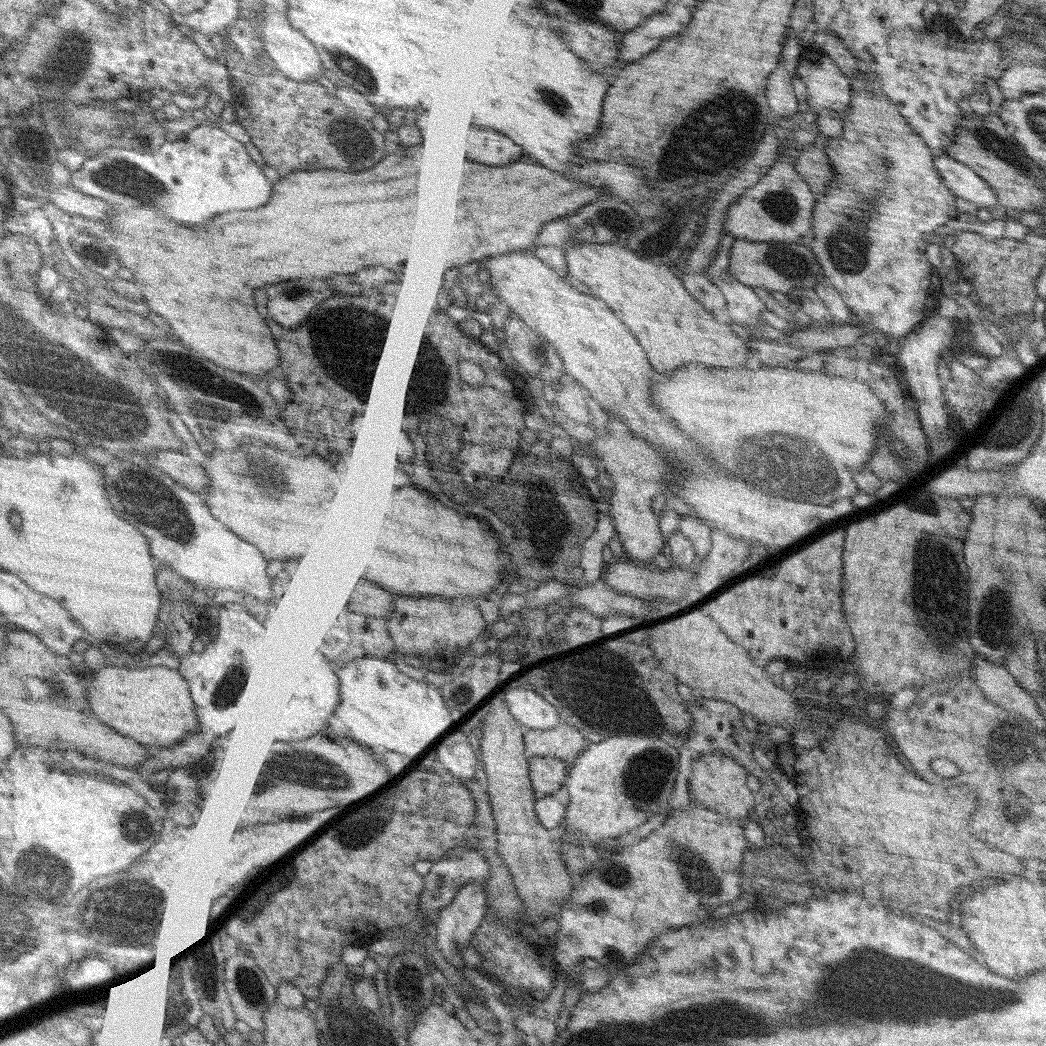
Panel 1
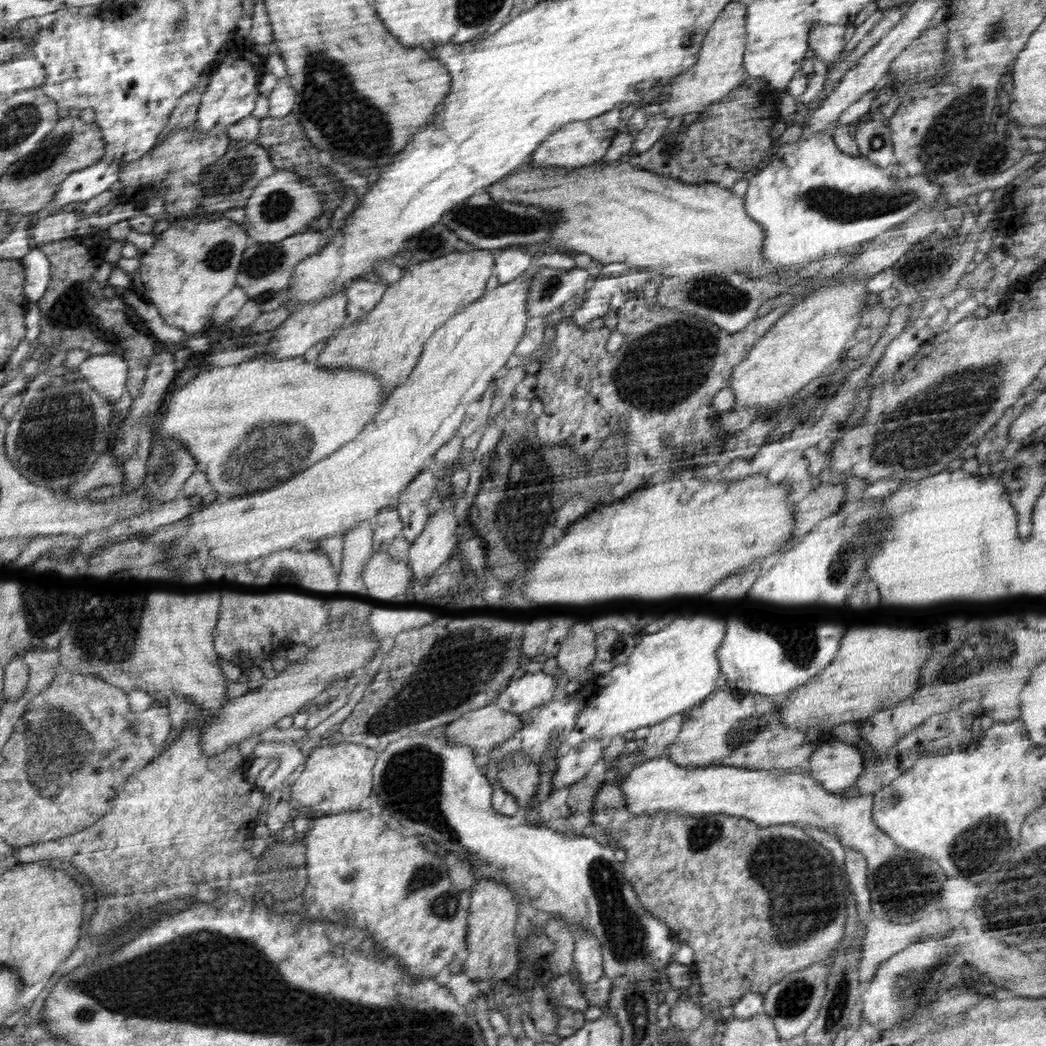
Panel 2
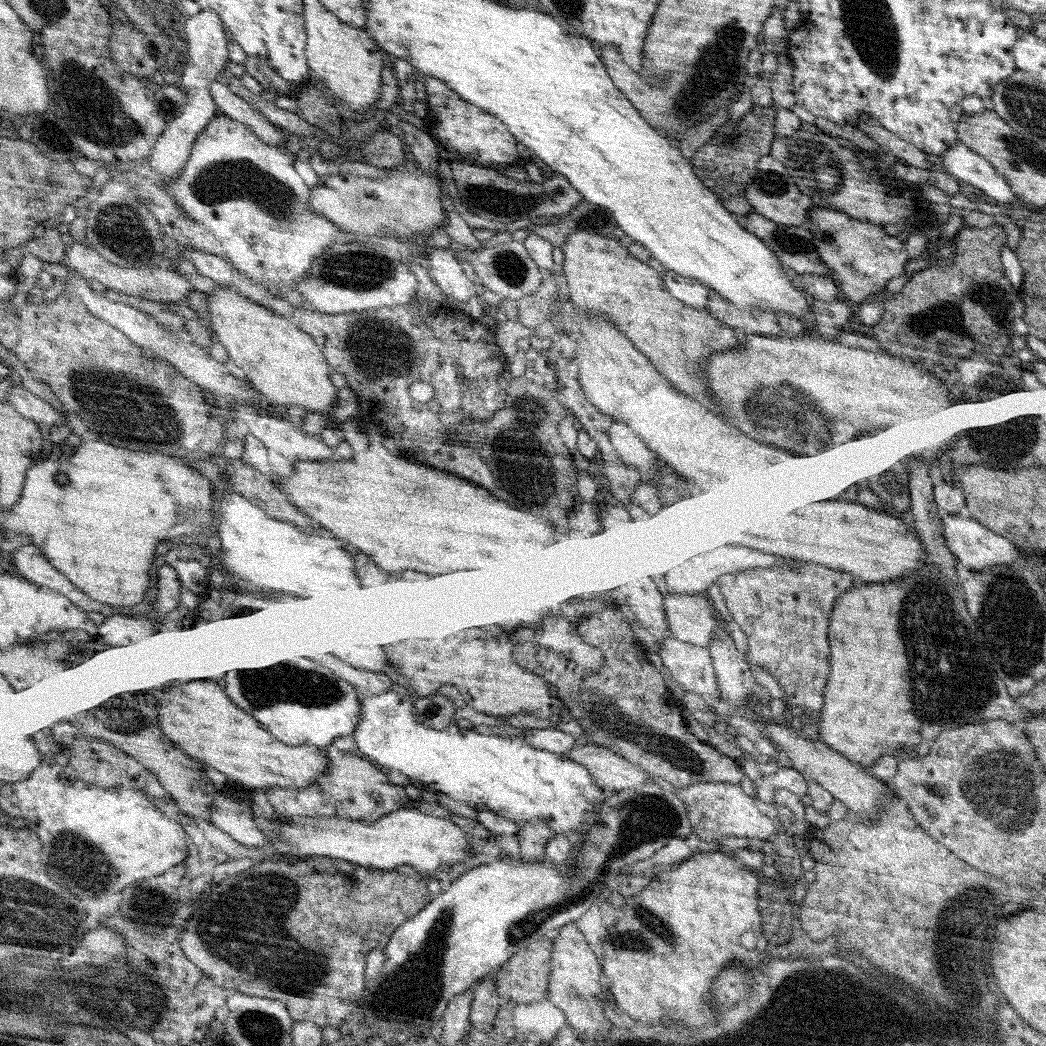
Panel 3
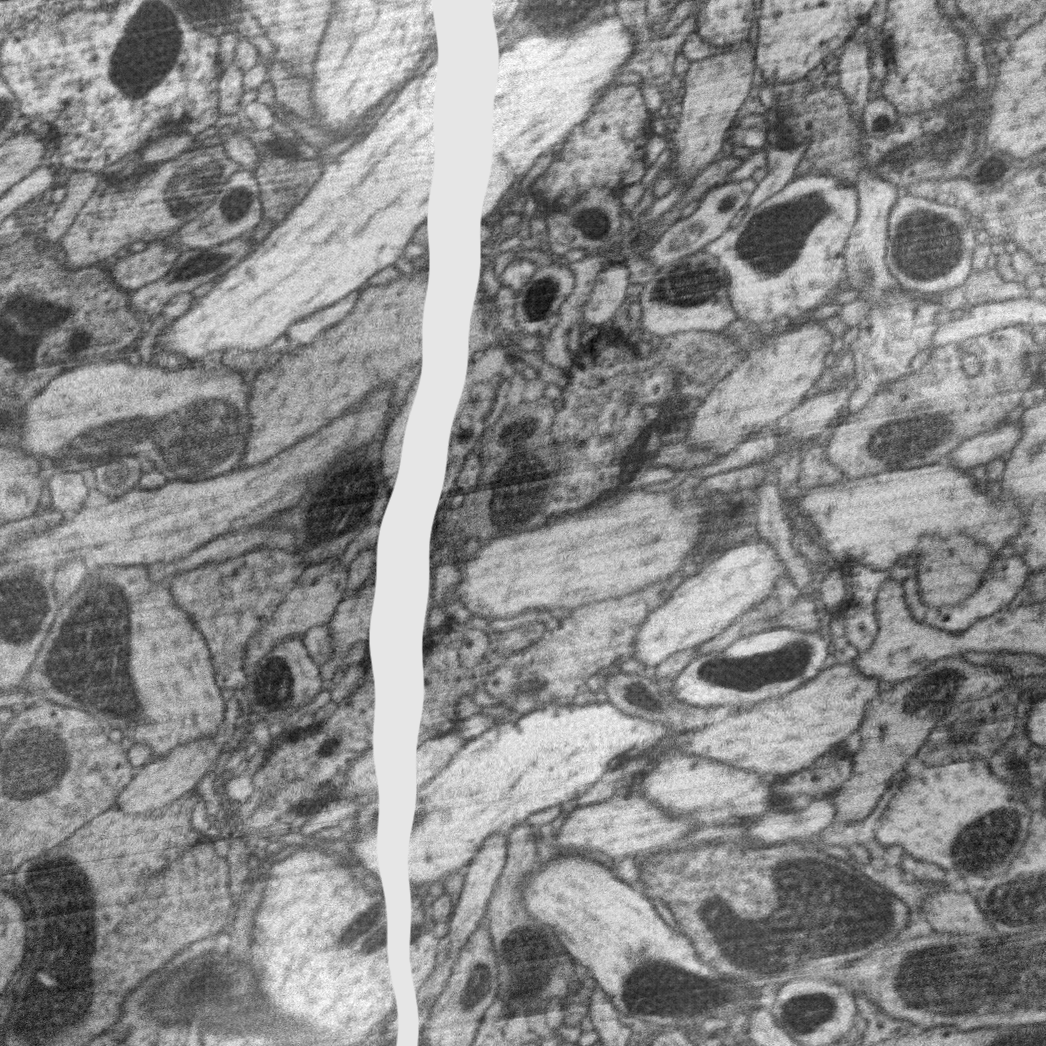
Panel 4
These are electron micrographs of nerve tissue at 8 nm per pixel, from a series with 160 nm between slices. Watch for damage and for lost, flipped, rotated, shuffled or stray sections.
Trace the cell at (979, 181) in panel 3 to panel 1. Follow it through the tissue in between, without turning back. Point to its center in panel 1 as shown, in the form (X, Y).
(959, 177)

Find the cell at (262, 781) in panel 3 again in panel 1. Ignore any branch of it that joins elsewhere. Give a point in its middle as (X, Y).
(156, 706)

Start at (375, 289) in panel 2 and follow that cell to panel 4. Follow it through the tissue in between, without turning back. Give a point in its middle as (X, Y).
(302, 331)

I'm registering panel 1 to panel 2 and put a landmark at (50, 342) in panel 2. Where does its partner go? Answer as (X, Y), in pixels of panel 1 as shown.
(1028, 354)

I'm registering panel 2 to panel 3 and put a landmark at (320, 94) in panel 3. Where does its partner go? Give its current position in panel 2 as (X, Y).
(719, 117)

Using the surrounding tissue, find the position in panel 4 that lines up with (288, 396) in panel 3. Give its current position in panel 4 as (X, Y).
(773, 410)

